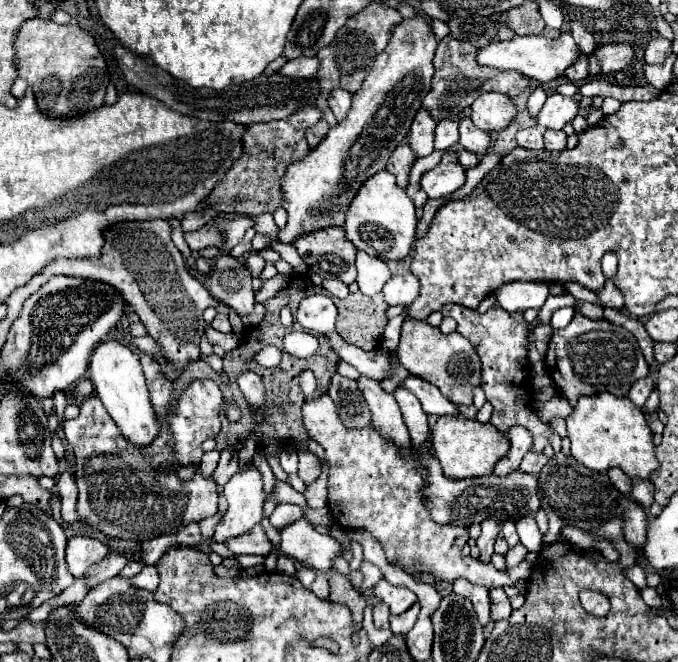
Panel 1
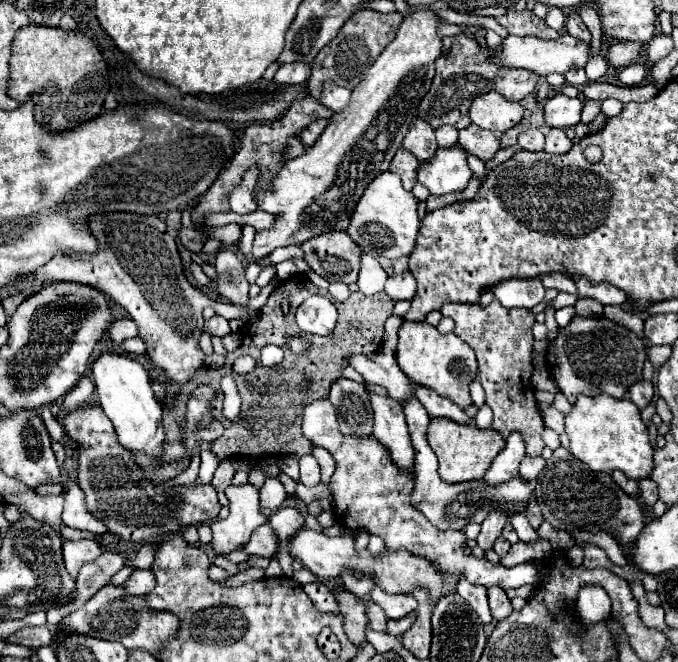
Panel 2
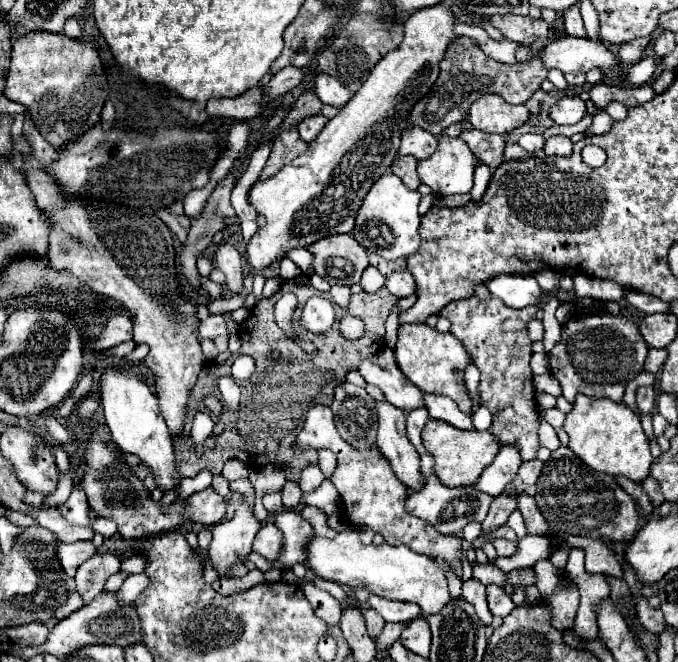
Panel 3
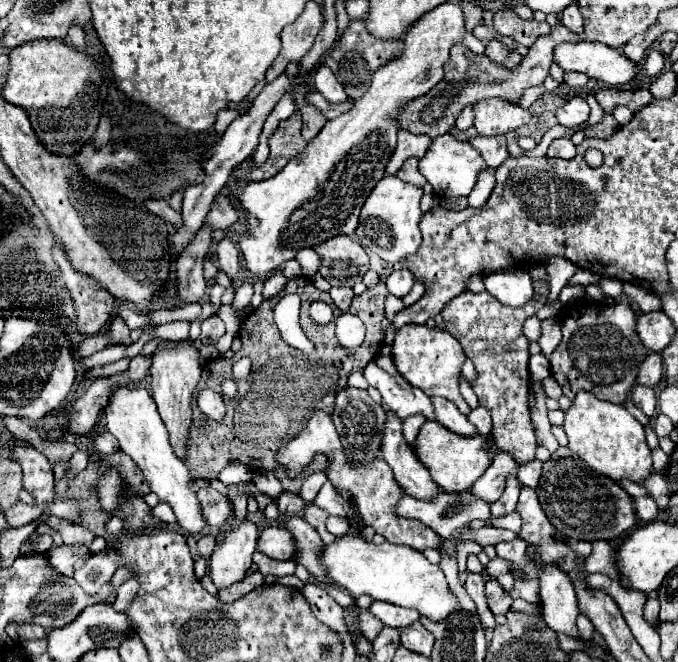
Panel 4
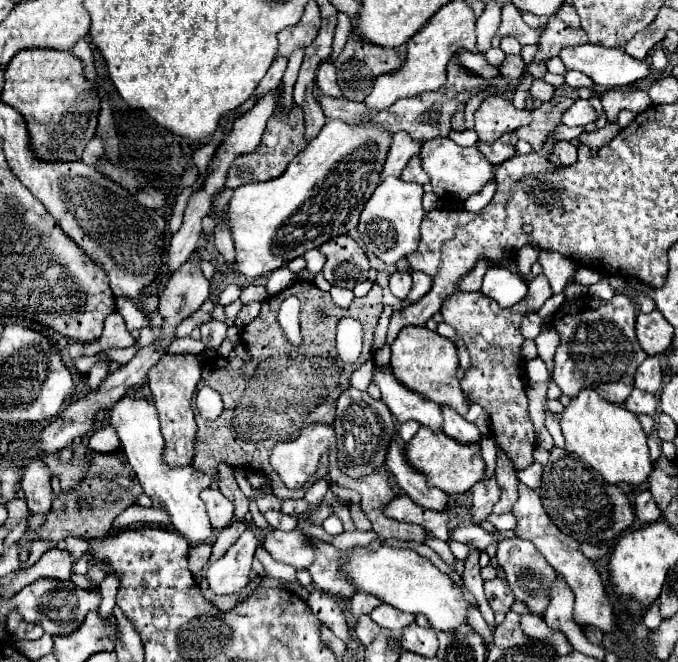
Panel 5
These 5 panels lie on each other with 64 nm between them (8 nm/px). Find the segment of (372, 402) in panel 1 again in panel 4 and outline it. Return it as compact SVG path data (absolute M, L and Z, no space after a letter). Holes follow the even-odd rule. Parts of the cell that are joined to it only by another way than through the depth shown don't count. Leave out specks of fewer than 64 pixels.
M386 410L386 426L382 436L382 458L394 472L394 478L404 488L406 494L414 498L432 498L438 490L430 472L418 464L418 456L414 448L402 436L402 420L392 412Z

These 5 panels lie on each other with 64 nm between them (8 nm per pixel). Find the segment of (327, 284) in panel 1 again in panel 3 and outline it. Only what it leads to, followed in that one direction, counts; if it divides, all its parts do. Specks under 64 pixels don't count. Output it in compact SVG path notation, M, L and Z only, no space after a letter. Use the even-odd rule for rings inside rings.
M332 286L330 288L330 296L332 296L332 302L338 304L338 306L348 306L348 300L350 300L350 288L348 286Z

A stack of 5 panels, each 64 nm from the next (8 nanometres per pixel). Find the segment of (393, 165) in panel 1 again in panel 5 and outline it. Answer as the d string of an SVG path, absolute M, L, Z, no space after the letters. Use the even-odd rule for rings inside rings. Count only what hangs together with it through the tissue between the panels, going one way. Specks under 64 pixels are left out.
M414 156L409 160L400 178L405 182L416 182L416 184L426 184L428 182L428 176L420 166L420 158L418 156Z

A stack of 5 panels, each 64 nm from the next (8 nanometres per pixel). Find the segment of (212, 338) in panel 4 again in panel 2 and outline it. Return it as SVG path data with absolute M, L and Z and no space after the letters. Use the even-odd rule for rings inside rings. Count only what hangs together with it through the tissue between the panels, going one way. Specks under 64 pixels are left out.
M216 314L214 318L210 318L204 324L204 332L212 334L212 336L226 336L226 334L230 334L230 324L228 324L226 318L222 318L222 316Z

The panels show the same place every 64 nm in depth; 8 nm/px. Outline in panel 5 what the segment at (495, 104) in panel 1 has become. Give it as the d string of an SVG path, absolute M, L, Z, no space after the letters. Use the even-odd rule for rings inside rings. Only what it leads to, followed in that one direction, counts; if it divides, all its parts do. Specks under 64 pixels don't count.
M502 96L486 98L474 114L474 130L482 142L494 142L506 132L514 132L520 126L530 124L532 116L528 110L518 110L514 104Z

